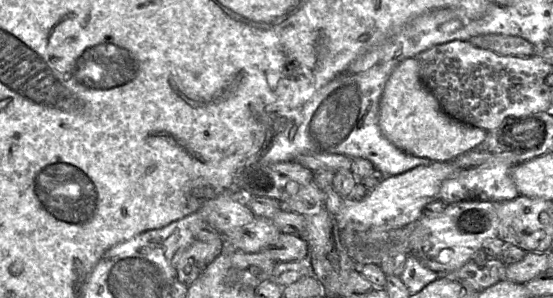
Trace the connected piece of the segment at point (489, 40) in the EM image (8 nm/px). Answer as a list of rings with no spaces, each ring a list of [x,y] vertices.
[[[484,34],[474,36],[468,42],[475,47],[491,50],[503,56],[528,57],[535,53],[535,46],[517,36]]]

